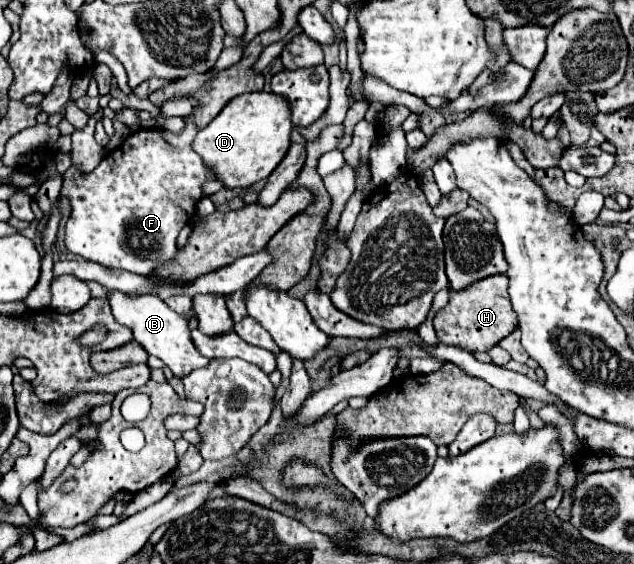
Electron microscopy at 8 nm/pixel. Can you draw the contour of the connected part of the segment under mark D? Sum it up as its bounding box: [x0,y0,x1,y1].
[193,91,291,187]

